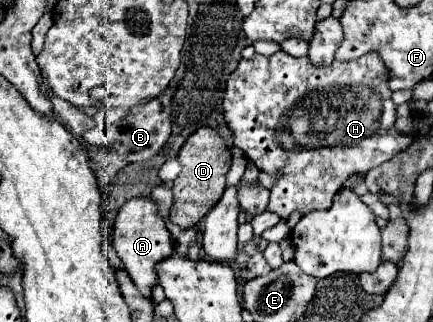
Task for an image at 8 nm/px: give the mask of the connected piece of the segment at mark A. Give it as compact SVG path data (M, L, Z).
M144 197L130 199L128 203L122 205L114 223L112 245L118 257L122 259L124 269L132 277L132 283L136 285L136 289L140 289L144 297L152 299L152 287L156 285L156 263L160 263L160 259L164 261L174 253L174 241L150 199L144 199Z

